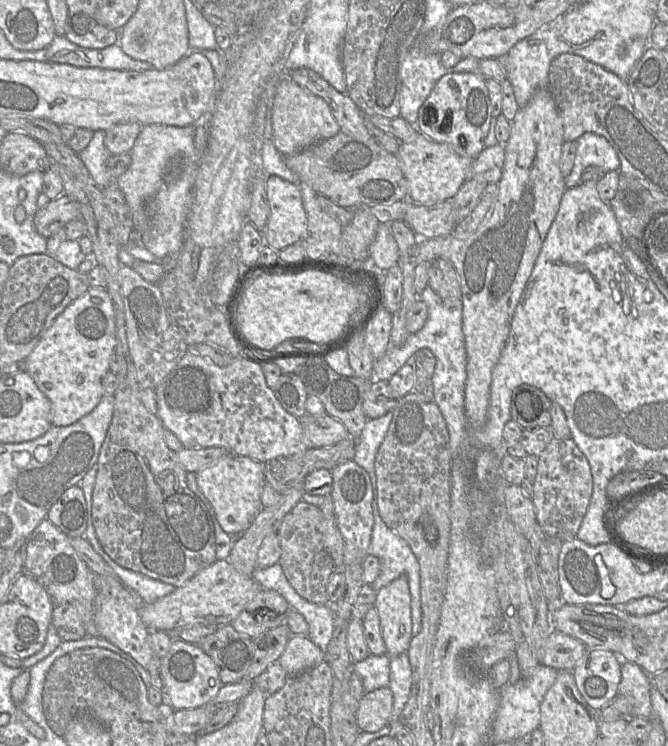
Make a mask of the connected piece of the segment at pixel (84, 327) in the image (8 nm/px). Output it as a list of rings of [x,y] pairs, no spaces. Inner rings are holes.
[[[90,288],[85,294],[72,302],[65,310],[54,320],[53,324],[43,335],[37,346],[33,349],[31,354],[25,359],[26,372],[34,380],[40,391],[48,398],[51,403],[51,423],[52,426],[69,426],[76,423],[85,415],[89,414],[100,402],[104,395],[103,380],[106,373],[110,371],[111,358],[116,351],[116,324],[113,303],[107,289]]]

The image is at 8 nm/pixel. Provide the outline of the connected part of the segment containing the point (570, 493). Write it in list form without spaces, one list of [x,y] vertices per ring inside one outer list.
[[[553,438],[544,451],[538,456],[537,473],[533,482],[531,496],[538,525],[547,537],[558,538],[562,542],[577,538],[578,530],[587,512],[593,492],[593,479],[589,462],[570,438]]]

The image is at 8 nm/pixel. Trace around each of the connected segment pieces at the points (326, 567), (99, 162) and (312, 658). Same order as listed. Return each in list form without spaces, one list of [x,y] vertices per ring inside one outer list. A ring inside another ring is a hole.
[[[305,501],[298,502],[283,518],[277,535],[281,544],[281,556],[278,563],[282,566],[283,572],[295,591],[309,602],[330,605],[326,586],[332,573],[337,570],[333,560],[324,545],[324,518],[318,506]]]
[[[104,130],[94,131],[90,143],[78,154],[99,188],[105,188],[111,182],[116,181],[111,177],[107,168],[106,163],[110,154],[105,147],[104,138]]]
[[[295,636],[289,639],[279,663],[289,676],[296,676],[323,661],[326,654],[307,636]]]

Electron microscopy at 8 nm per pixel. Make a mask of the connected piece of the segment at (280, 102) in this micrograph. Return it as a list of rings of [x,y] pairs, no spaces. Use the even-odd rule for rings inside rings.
[[[289,73],[277,86],[272,107],[273,142],[282,155],[294,155],[306,147],[330,138],[340,131],[326,102],[289,78]]]

